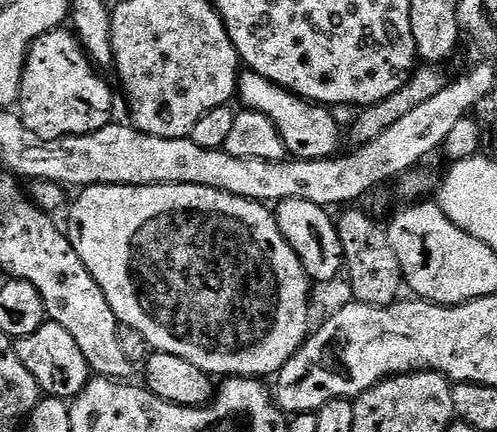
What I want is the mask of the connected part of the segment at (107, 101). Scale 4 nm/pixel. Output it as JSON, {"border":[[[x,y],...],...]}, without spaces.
{"border":[[[67,28],[42,34],[24,58],[18,112],[26,128],[37,138],[51,139],[93,133],[110,124],[112,89],[95,71],[83,45]]]}

